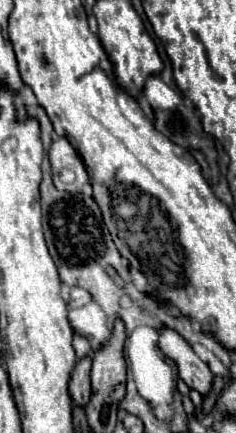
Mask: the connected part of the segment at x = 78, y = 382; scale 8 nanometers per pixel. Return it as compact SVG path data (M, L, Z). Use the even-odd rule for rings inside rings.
M91 355L79 359L77 365L75 365L75 369L73 369L71 383L69 383L69 391L71 391L73 403L81 405L81 407L85 407L89 403L89 397L91 397L91 381L89 381L91 361L93 361Z

